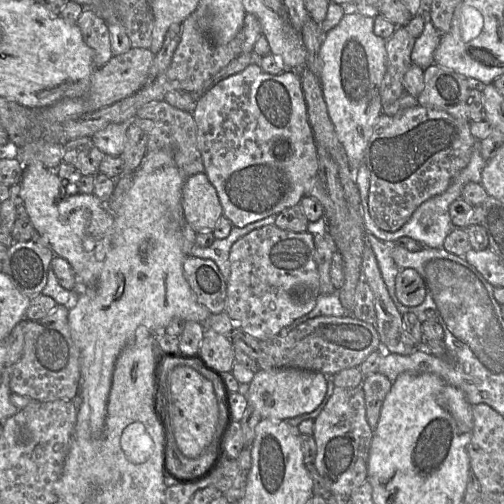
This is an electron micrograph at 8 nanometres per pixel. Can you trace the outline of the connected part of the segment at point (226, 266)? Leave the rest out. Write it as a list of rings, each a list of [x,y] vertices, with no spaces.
[[[277,215],[266,217],[262,220],[248,224],[243,228],[232,226],[230,234],[226,238],[215,238],[212,244],[206,248],[195,246],[191,252],[191,255],[196,258],[212,260],[213,262],[215,262],[227,283],[227,280],[229,279],[229,276],[231,274],[229,253],[232,245],[239,238],[245,236],[255,229],[268,225],[274,225],[276,216]]]

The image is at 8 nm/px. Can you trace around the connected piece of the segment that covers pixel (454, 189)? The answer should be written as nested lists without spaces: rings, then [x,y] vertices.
[[[476,140],[472,149],[469,163],[452,179],[448,188],[443,193],[436,195],[420,204],[413,212],[411,218],[399,230],[395,232],[387,232],[380,229],[371,218],[368,205],[370,187],[369,172],[364,162],[357,166],[354,173],[354,180],[360,194],[363,222],[364,227],[366,229],[366,233],[370,233],[379,240],[388,244],[392,243],[393,241],[401,237],[410,237],[420,242],[426,248],[441,248],[447,235],[454,228],[449,215],[450,204],[456,199],[461,198],[462,190],[467,183],[469,182],[481,183],[482,170],[486,166],[487,161],[484,160],[483,157],[481,156],[480,141],[481,140]]]

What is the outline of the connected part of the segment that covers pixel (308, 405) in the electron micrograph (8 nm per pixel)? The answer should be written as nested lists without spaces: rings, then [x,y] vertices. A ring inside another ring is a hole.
[[[297,368],[258,370],[249,384],[248,405],[261,416],[283,421],[314,411],[327,392],[327,379],[322,373]]]

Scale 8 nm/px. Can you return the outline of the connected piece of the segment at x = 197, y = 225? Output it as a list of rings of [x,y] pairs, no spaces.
[[[204,173],[186,178],[181,205],[185,221],[197,232],[212,232],[223,216],[217,192]]]

